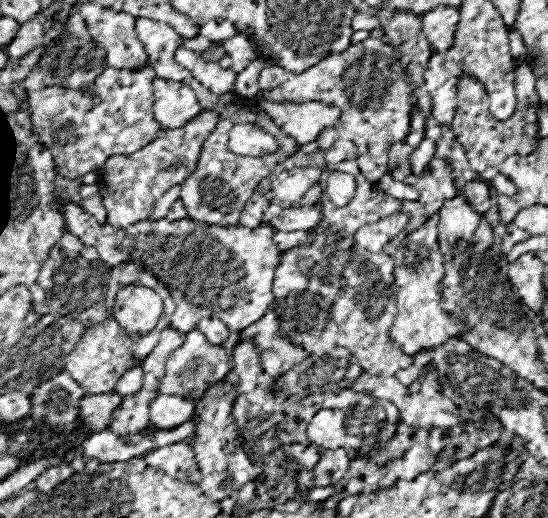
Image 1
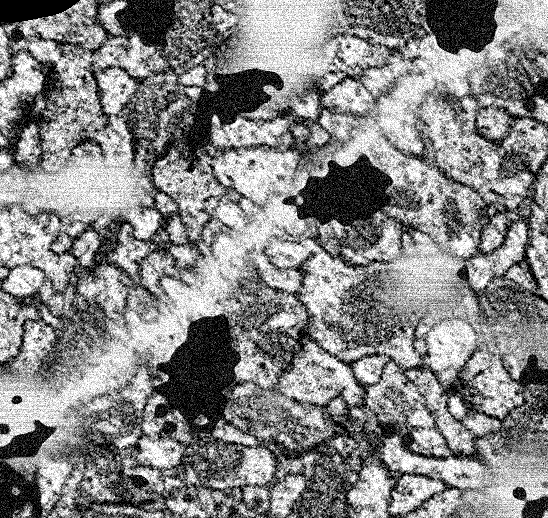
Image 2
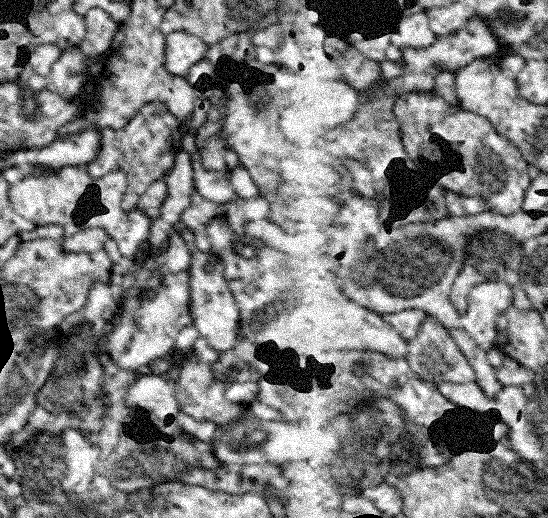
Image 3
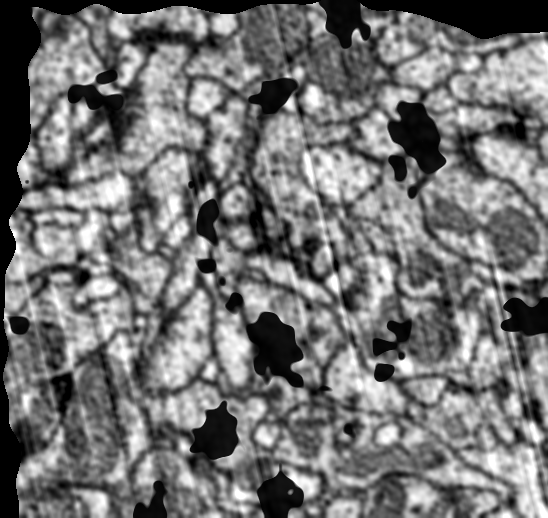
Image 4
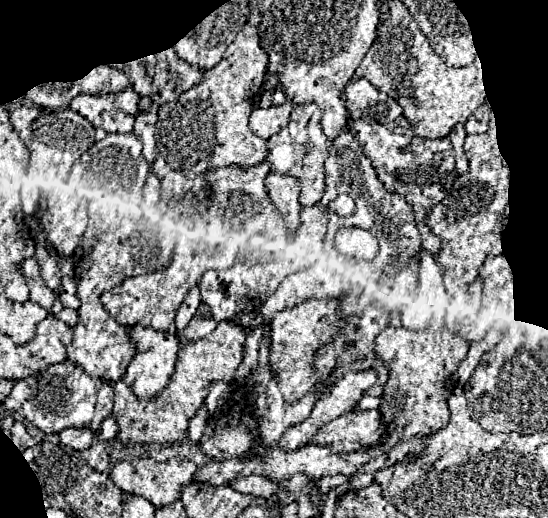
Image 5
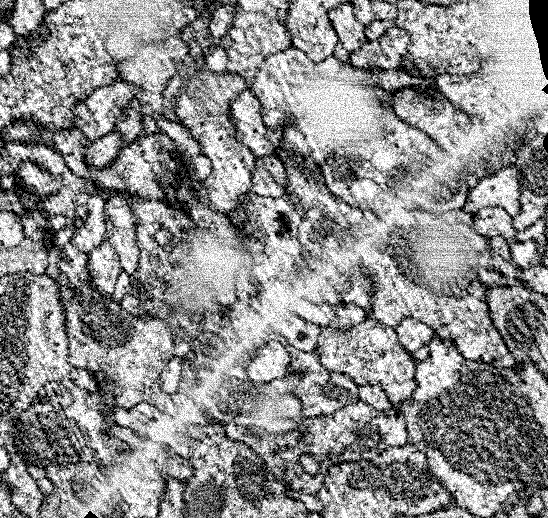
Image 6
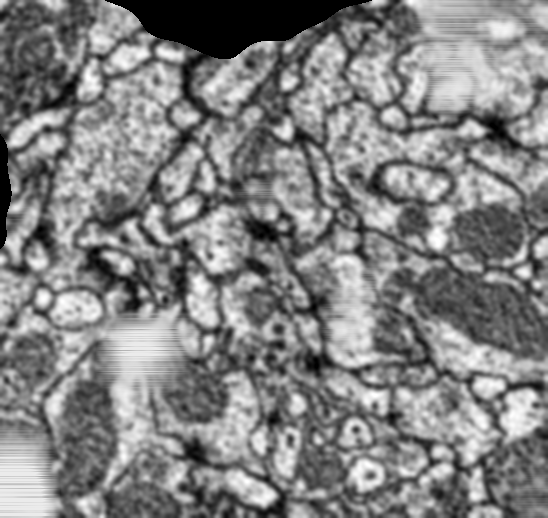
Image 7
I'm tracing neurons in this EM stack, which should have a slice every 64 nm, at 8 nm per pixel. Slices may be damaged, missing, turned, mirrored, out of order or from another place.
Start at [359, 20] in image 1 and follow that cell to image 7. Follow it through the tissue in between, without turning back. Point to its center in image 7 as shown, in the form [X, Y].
[291, 79]

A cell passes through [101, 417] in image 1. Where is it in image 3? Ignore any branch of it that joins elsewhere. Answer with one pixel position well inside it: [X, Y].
[511, 374]

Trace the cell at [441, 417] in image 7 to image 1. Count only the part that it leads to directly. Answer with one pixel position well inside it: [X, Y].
[193, 367]

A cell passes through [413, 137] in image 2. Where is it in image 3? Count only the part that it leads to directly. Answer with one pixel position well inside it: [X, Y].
[445, 83]

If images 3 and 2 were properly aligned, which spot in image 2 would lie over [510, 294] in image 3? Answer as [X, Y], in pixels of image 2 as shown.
[472, 336]

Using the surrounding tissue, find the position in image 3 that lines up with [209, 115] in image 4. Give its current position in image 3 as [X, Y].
[186, 73]

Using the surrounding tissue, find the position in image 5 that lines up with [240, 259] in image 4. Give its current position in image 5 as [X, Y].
[265, 418]

